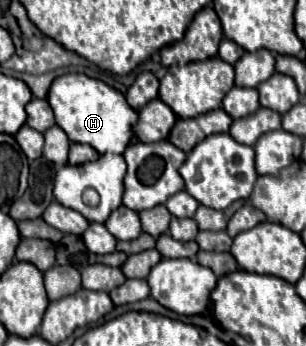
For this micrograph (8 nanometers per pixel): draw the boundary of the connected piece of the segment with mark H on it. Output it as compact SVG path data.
M87 74L57 76L49 88L47 100L55 112L57 126L67 132L71 142L89 144L101 154L123 154L135 136L133 128L139 120L139 114L125 102L125 96L119 90L105 84L103 80L89 78Z

